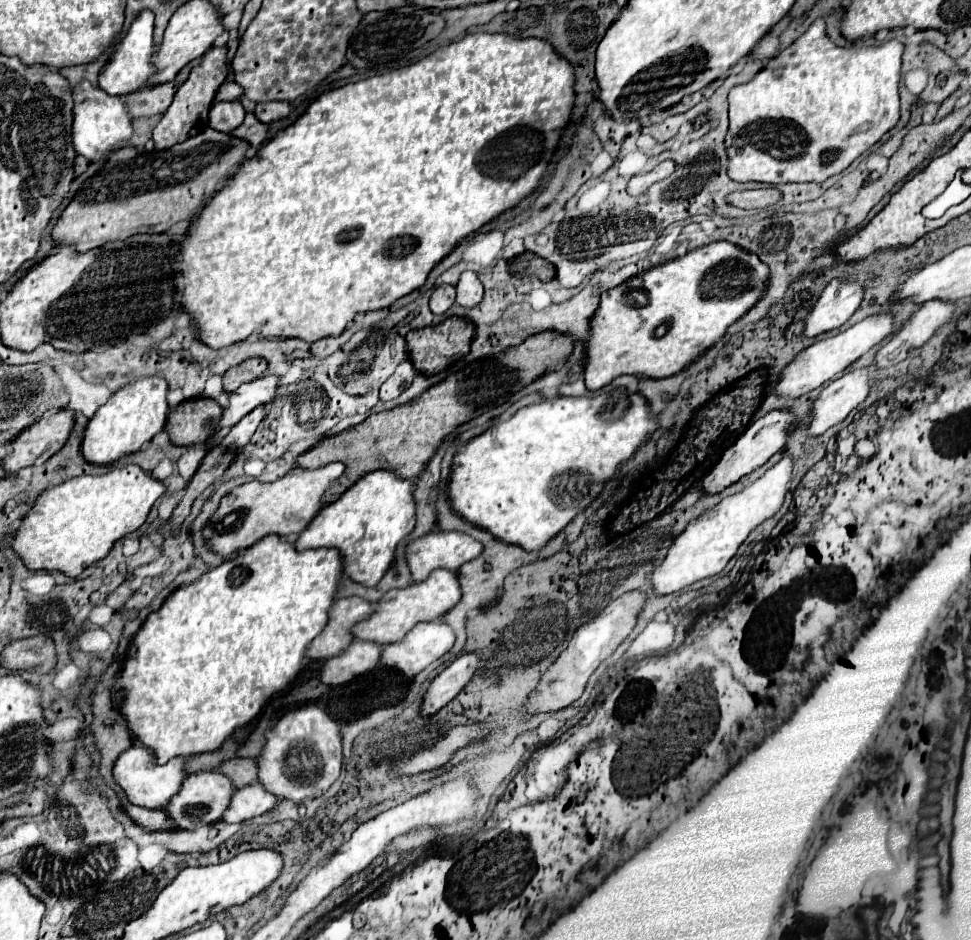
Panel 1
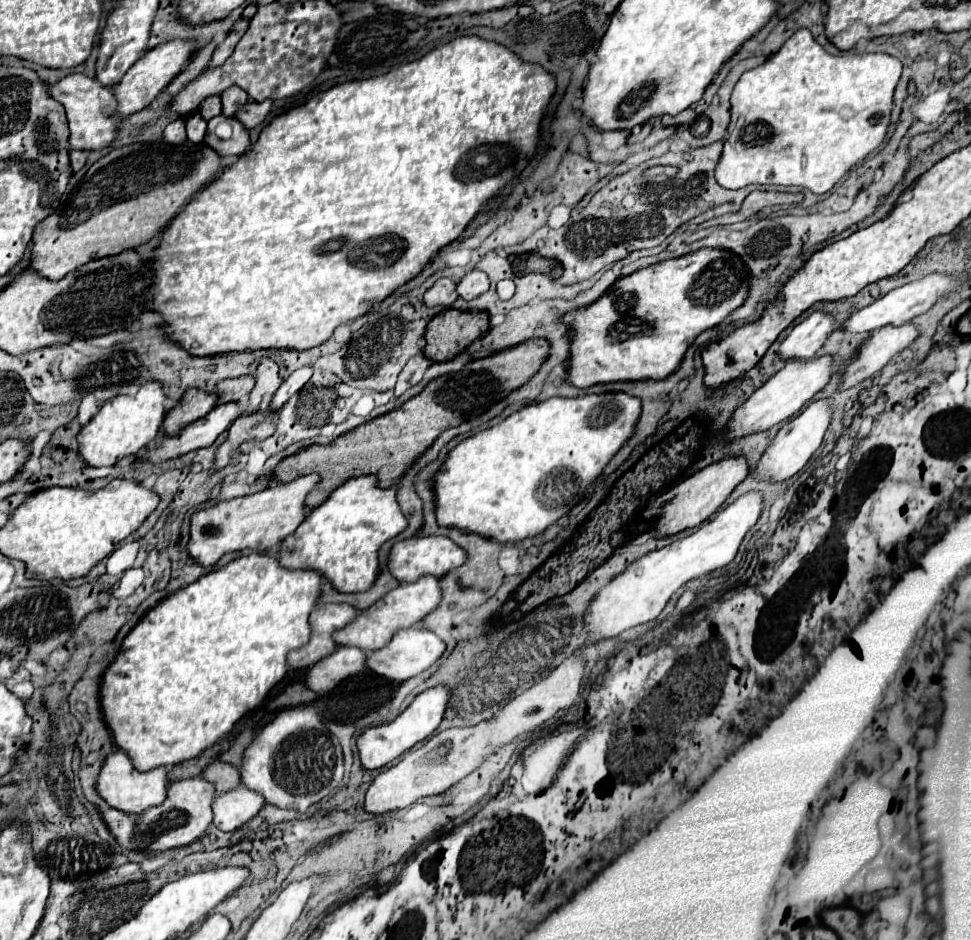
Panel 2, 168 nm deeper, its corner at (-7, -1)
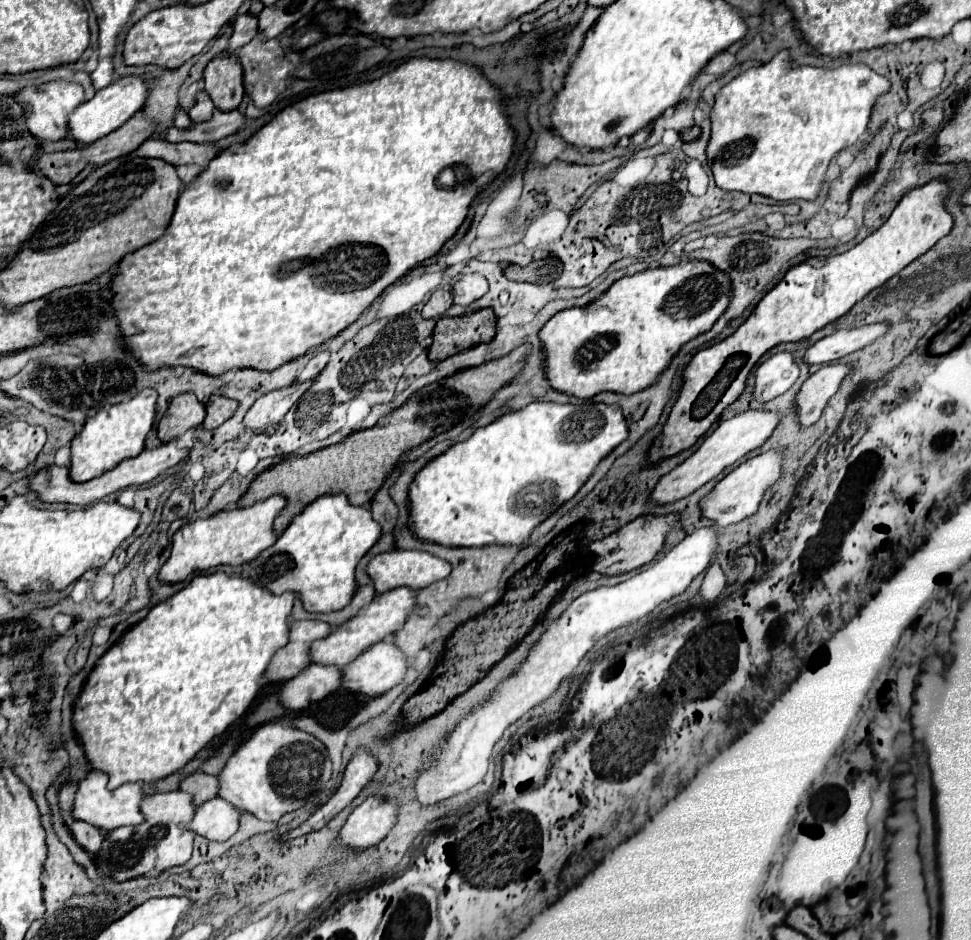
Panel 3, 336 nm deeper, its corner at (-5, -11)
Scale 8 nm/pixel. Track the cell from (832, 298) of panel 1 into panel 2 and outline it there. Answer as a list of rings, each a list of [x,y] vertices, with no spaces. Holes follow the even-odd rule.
[[[815,310],[809,318],[793,328],[793,332],[783,340],[779,354],[785,360],[811,358],[831,336],[833,330],[839,328],[839,322],[833,314]]]

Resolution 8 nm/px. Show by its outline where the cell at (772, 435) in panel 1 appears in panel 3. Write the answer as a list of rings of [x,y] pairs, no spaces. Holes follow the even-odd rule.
[[[641,516],[633,522],[629,522],[627,526],[623,526],[621,530],[617,530],[615,534],[603,538],[603,540],[597,540],[597,542],[591,542],[583,552],[583,554],[595,554],[595,562],[591,564],[591,568],[587,570],[587,574],[601,574],[601,576],[619,576],[619,574],[625,574],[625,572],[631,572],[647,562],[651,562],[657,552],[661,550],[661,546],[665,544],[665,536],[667,532],[677,526],[679,520],[675,516]]]

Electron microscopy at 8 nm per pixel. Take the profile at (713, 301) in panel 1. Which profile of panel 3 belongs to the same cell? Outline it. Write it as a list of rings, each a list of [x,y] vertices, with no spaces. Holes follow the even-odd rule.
[[[687,260],[667,268],[649,268],[619,278],[595,302],[583,308],[567,308],[557,312],[539,332],[545,354],[545,376],[553,390],[577,398],[591,398],[599,392],[635,394],[651,386],[669,366],[671,358],[691,338],[707,332],[729,304],[729,276],[707,262]]]

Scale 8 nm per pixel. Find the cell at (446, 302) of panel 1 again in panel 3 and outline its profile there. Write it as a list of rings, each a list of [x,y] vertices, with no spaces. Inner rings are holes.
[[[439,288],[439,290],[435,290],[435,292],[431,294],[429,302],[423,306],[421,316],[423,316],[423,318],[439,318],[439,316],[443,316],[443,314],[447,312],[447,308],[449,308],[451,304],[453,304],[451,292],[445,290],[445,288]]]

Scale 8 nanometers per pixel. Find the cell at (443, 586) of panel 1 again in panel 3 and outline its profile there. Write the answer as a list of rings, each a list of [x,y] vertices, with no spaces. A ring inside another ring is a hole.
[[[393,588],[393,590],[385,592],[385,594],[379,594],[379,596],[373,598],[373,602],[369,606],[361,608],[351,620],[347,620],[345,624],[337,626],[327,638],[317,640],[315,644],[311,644],[309,658],[313,660],[313,664],[325,664],[325,666],[343,668],[351,660],[355,660],[355,656],[359,656],[359,652],[369,648],[371,644],[377,644],[385,636],[395,634],[399,630],[399,626],[405,624],[407,616],[413,610],[415,610],[415,592],[409,590],[409,588]]]

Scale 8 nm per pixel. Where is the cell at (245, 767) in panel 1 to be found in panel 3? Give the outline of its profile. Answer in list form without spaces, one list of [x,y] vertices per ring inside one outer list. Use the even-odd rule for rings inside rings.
[[[193,772],[181,780],[179,790],[189,792],[193,796],[193,804],[199,806],[217,796],[217,778],[203,772]]]

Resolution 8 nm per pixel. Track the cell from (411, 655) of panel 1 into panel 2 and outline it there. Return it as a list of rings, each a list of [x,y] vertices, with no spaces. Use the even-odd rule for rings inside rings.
[[[405,628],[405,630],[399,630],[393,640],[389,642],[389,646],[377,650],[377,652],[369,652],[369,662],[367,666],[389,678],[389,680],[395,680],[395,682],[405,682],[421,672],[425,672],[429,666],[433,666],[441,656],[445,654],[445,642],[431,630],[427,628]]]

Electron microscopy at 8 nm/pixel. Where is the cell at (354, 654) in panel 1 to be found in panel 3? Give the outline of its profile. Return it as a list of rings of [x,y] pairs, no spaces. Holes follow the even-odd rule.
[[[311,664],[295,678],[283,682],[279,690],[279,704],[285,710],[303,710],[311,702],[319,702],[341,686],[341,670],[335,666]]]

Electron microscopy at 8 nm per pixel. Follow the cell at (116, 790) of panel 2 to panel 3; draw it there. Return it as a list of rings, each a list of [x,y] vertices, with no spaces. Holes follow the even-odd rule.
[[[91,770],[81,782],[79,788],[75,792],[75,802],[73,802],[73,818],[93,824],[103,832],[115,830],[119,826],[135,826],[143,820],[143,814],[139,812],[139,804],[143,800],[143,790],[141,784],[123,784],[117,790],[109,790],[107,788],[107,774]]]

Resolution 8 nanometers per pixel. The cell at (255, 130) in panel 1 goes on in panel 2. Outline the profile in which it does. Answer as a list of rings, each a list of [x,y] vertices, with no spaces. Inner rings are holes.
[[[223,114],[209,120],[203,142],[221,156],[241,156],[251,148],[249,130],[237,118],[225,118]]]

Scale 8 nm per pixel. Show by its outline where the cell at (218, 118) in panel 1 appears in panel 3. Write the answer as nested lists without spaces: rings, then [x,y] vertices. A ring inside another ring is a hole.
[[[237,54],[215,56],[205,72],[205,90],[219,110],[235,110],[243,98],[243,70]]]

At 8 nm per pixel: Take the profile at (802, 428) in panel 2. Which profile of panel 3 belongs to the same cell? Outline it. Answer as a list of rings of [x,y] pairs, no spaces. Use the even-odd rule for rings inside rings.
[[[773,450],[743,462],[733,472],[729,472],[721,482],[717,482],[715,488],[707,496],[701,498],[701,502],[699,502],[701,514],[705,518],[709,518],[715,526],[721,526],[721,528],[725,528],[729,524],[737,524],[743,518],[749,518],[751,514],[757,512],[759,502],[763,498],[763,492],[771,484],[775,484],[775,480],[779,480],[779,466],[781,466],[781,462],[783,462],[783,456],[779,456]]]

